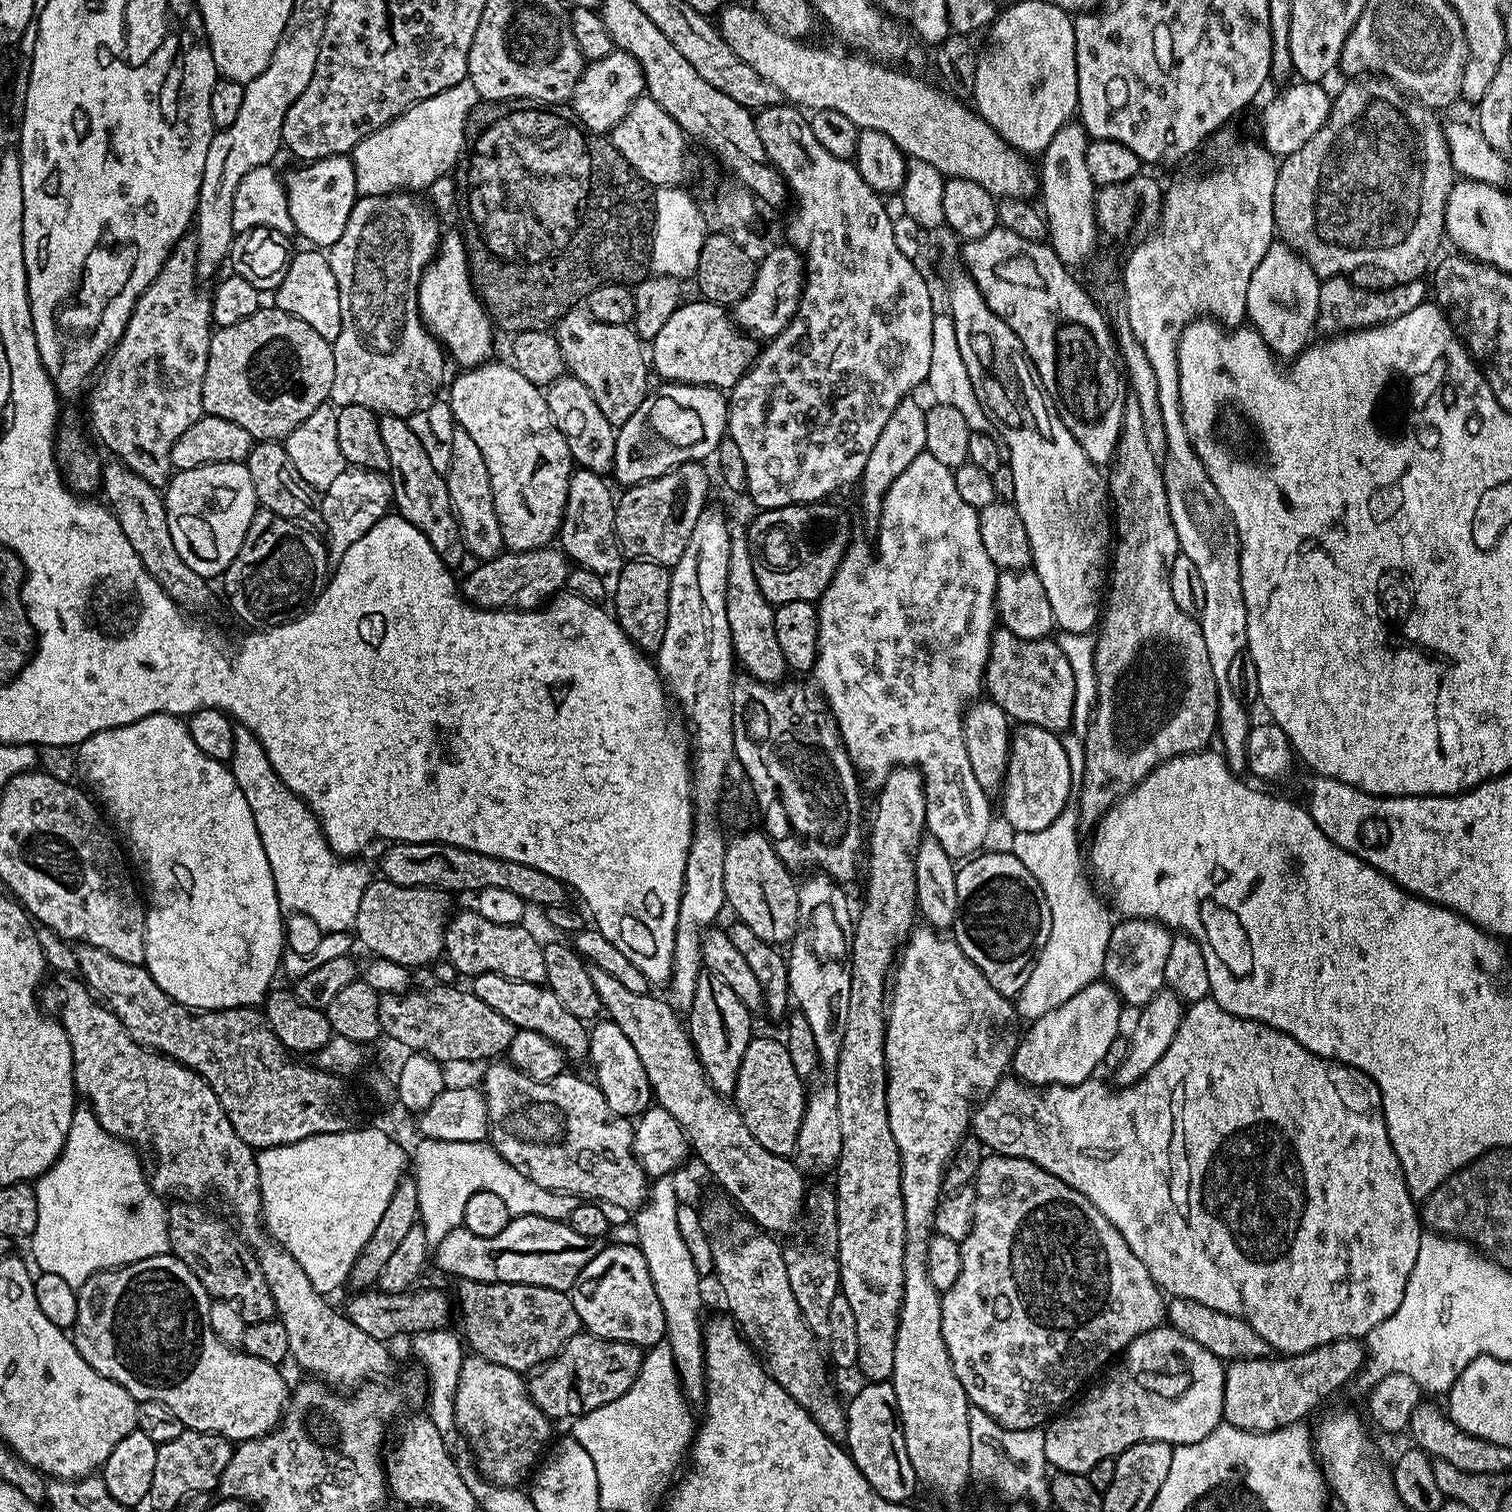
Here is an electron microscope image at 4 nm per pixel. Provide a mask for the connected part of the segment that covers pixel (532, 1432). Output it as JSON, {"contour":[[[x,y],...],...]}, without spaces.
{"contour":[[[475,1354],[465,1355],[462,1362],[454,1414],[457,1427],[468,1437],[475,1453],[480,1474],[502,1487],[523,1485],[550,1444],[548,1435],[553,1425],[548,1416],[534,1406],[525,1377]]]}

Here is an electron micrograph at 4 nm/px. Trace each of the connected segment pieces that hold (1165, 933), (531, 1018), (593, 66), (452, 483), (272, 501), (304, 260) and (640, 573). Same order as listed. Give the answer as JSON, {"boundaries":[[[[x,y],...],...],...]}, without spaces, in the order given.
{"boundaries":[[[[1124,918],[1113,927],[1106,946],[1103,979],[1120,993],[1125,1005],[1143,1006],[1165,987],[1166,958],[1172,949],[1173,933],[1165,925],[1147,918]]],[[[487,972],[481,976],[471,977],[470,990],[478,998],[482,998],[486,1006],[498,1010],[498,1014],[502,1014],[516,1029],[534,1030],[550,1038],[550,1042],[554,1042],[569,1057],[588,1056],[589,1029],[585,1021],[574,1018],[574,1014],[570,1014],[570,1010],[566,1010],[566,1006],[562,1006],[562,1002],[558,1002],[558,997],[544,984],[518,982]]],[[[619,50],[601,60],[591,61],[580,75],[576,84],[576,93],[570,101],[570,107],[576,111],[575,119],[589,133],[608,134],[616,127],[630,110],[630,106],[639,96],[645,95],[644,75],[640,72],[635,58]]],[[[459,426],[454,430],[452,463],[446,479],[452,511],[456,513],[456,521],[460,523],[465,549],[471,555],[473,552],[477,561],[493,560],[504,548],[504,538],[492,493],[490,470],[486,470],[486,458],[482,458],[482,450],[478,450],[474,438],[470,438],[470,434],[466,434],[466,430]]],[[[275,440],[256,442],[252,445],[252,453],[246,461],[250,470],[250,482],[254,482],[254,490],[259,507],[268,508],[287,520],[303,522],[308,526],[321,523],[321,493],[290,462],[290,454],[286,454],[283,443]]],[[[308,250],[312,252],[297,251],[290,262],[290,270],[286,270],[286,278],[282,280],[279,288],[274,293],[275,307],[281,308],[286,314],[290,314],[294,318],[302,318],[302,322],[306,322],[314,330],[318,330],[318,334],[322,334],[322,338],[326,338],[330,342],[335,342],[340,333],[342,326],[342,310],[340,309],[340,295],[338,294],[338,282],[334,278],[334,270],[330,266],[327,255],[320,250]]],[[[635,558],[629,559],[625,563],[618,573],[618,579],[615,581],[615,583],[617,582],[616,592],[614,588],[614,600],[616,596],[615,623],[619,624],[621,632],[635,643],[637,649],[643,650],[645,653],[659,653],[662,642],[666,638],[666,618],[668,617],[671,581],[672,572],[669,569],[664,568],[661,564],[655,564],[652,560],[637,560]]]]}

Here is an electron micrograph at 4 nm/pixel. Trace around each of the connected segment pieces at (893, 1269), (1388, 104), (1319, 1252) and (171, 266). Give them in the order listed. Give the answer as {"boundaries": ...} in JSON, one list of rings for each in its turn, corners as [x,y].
{"boundaries":[[[[911,767],[893,770],[878,790],[872,829],[866,832],[866,868],[868,889],[864,905],[854,920],[850,941],[850,967],[846,977],[846,994],[850,998],[846,1013],[846,1034],[834,1073],[838,1094],[838,1119],[842,1126],[842,1154],[835,1166],[836,1194],[836,1259],[840,1262],[840,1291],[854,1309],[858,1321],[858,1358],[856,1368],[868,1382],[884,1382],[894,1370],[894,1346],[900,1325],[900,1303],[904,1297],[904,1239],[906,1214],[902,1202],[902,1166],[900,1151],[890,1134],[888,1117],[888,1071],[886,1070],[886,997],[898,949],[908,939],[918,920],[915,890],[915,856],[919,842],[926,835],[926,798],[924,777]]],[[[1352,78],[1347,81],[1348,85],[1341,90],[1340,93],[1335,93],[1334,99],[1332,101],[1332,112],[1328,116],[1326,123],[1317,130],[1314,134],[1314,138],[1310,138],[1310,142],[1303,144],[1298,150],[1294,150],[1294,154],[1283,157],[1282,163],[1276,169],[1276,181],[1274,182],[1274,198],[1272,199],[1272,217],[1276,223],[1276,231],[1278,233],[1279,239],[1285,244],[1289,244],[1291,248],[1300,253],[1303,256],[1306,263],[1310,265],[1314,271],[1316,271],[1317,276],[1321,278],[1327,278],[1330,276],[1344,276],[1340,268],[1352,268],[1355,273],[1359,273],[1360,268],[1363,264],[1368,264],[1368,260],[1372,260],[1372,264],[1388,264],[1388,268],[1396,268],[1396,272],[1408,272],[1408,276],[1411,276],[1413,280],[1421,279],[1429,271],[1428,259],[1435,254],[1440,248],[1440,239],[1443,241],[1445,239],[1446,233],[1444,230],[1444,211],[1446,210],[1446,202],[1448,201],[1448,195],[1452,189],[1454,183],[1454,169],[1452,166],[1452,159],[1448,153],[1448,140],[1444,137],[1445,125],[1440,124],[1440,120],[1435,111],[1429,107],[1425,107],[1420,103],[1419,100],[1413,98],[1411,95],[1405,94],[1393,81],[1386,80],[1383,78]]],[[[1205,998],[1191,1001],[1187,1005],[1182,1022],[1178,1026],[1178,1034],[1174,1034],[1170,1048],[1166,1050],[1166,1054],[1162,1054],[1162,1058],[1158,1058],[1158,1062],[1154,1062],[1154,1066],[1144,1077],[1133,1084],[1123,1086],[1109,1084],[1103,1084],[1099,1078],[1093,1078],[1083,1080],[1081,1084],[1037,1086],[1026,1084],[1019,1078],[1005,1078],[999,1080],[992,1087],[992,1091],[979,1101],[978,1107],[972,1113],[970,1128],[977,1139],[981,1141],[983,1147],[991,1150],[995,1155],[1017,1156],[1023,1160],[1032,1160],[1038,1166],[1042,1166],[1042,1170],[1054,1174],[1059,1180],[1066,1182],[1066,1186],[1078,1190],[1090,1202],[1094,1202],[1094,1206],[1098,1206],[1098,1210],[1102,1210],[1102,1214],[1106,1214],[1106,1218],[1115,1226],[1118,1234],[1122,1234],[1122,1238],[1126,1238],[1126,1246],[1130,1246],[1130,1250],[1134,1250],[1134,1254],[1138,1254],[1138,1262],[1142,1262],[1142,1266],[1146,1266],[1146,1270],[1150,1270],[1154,1282],[1159,1284],[1169,1297],[1190,1298],[1194,1302],[1202,1302],[1202,1306],[1222,1310],[1222,1314],[1242,1318],[1267,1342],[1269,1349],[1275,1350],[1277,1353],[1309,1352],[1310,1349],[1322,1346],[1326,1342],[1367,1337],[1368,1332],[1374,1330],[1374,1326],[1378,1326],[1383,1320],[1390,1318],[1390,1314],[1394,1314],[1394,1310],[1398,1310],[1398,1306],[1402,1306],[1402,1294],[1406,1294],[1406,1282],[1410,1282],[1410,1270],[1414,1270],[1414,1262],[1418,1262],[1422,1220],[1418,1215],[1417,1201],[1413,1200],[1412,1195],[1408,1192],[1404,1171],[1394,1154],[1394,1146],[1388,1137],[1380,1092],[1376,1088],[1375,1082],[1365,1072],[1361,1072],[1359,1068],[1351,1068],[1349,1064],[1341,1064],[1340,1061],[1327,1056],[1315,1056],[1310,1050],[1303,1048],[1294,1037],[1288,1036],[1285,1032],[1280,1032],[1278,1029],[1270,1027],[1269,1024],[1260,1024],[1256,1020],[1247,1020],[1241,1016],[1230,1014],[1225,1008],[1218,1006],[1216,1000]]],[[[195,235],[178,241],[158,278],[138,298],[127,330],[91,385],[92,428],[97,438],[119,463],[158,489],[174,475],[174,442],[205,415],[202,386],[214,325],[212,301],[209,293],[200,289],[196,273],[197,254]]]]}

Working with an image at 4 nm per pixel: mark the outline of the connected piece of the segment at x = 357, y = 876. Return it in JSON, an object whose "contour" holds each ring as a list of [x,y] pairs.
{"contour":[[[243,726],[236,728],[236,733],[234,734],[234,746],[236,747],[236,752],[232,755],[232,759],[230,761],[230,774],[236,780],[236,786],[240,793],[244,795],[244,803],[246,807],[250,810],[250,814],[252,815],[252,826],[254,831],[260,835],[260,848],[262,850],[266,850],[266,862],[268,863],[268,871],[274,874],[274,886],[276,887],[276,902],[277,905],[281,909],[285,908],[285,913],[291,914],[294,912],[301,912],[302,914],[306,914],[310,918],[314,918],[314,922],[318,922],[318,926],[324,933],[332,934],[332,932],[344,932],[347,930],[355,929],[356,919],[358,918],[358,906],[362,903],[362,894],[367,890],[370,883],[370,875],[368,876],[368,872],[363,868],[362,865],[356,864],[360,862],[353,862],[348,858],[340,858],[338,859],[335,852],[333,852],[332,847],[328,844],[328,839],[324,837],[323,832],[320,831],[320,824],[316,820],[316,815],[311,812],[308,808],[307,803],[303,800],[299,800],[297,796],[291,792],[289,788],[287,788],[282,782],[282,778],[278,778],[278,774],[276,773],[276,768],[274,766],[270,766],[270,758],[268,757],[268,751],[263,748],[260,744],[260,738],[253,734],[252,729],[245,728]]]}

